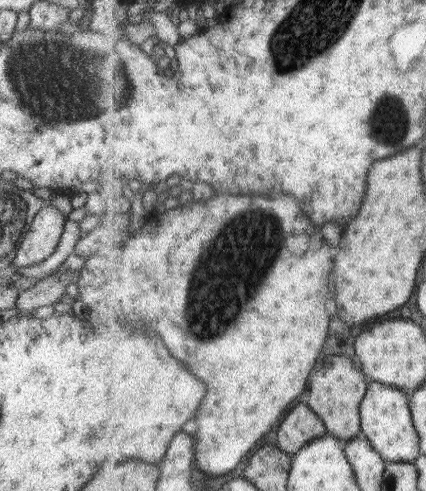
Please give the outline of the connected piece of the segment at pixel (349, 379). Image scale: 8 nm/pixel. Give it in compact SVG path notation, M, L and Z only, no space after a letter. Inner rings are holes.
M334 355L324 363L320 363L320 367L316 367L310 386L308 405L324 418L332 433L346 437L348 440L364 436L361 405L374 380L363 368L356 365L352 357ZM332 359L334 359L334 367L332 367Z

